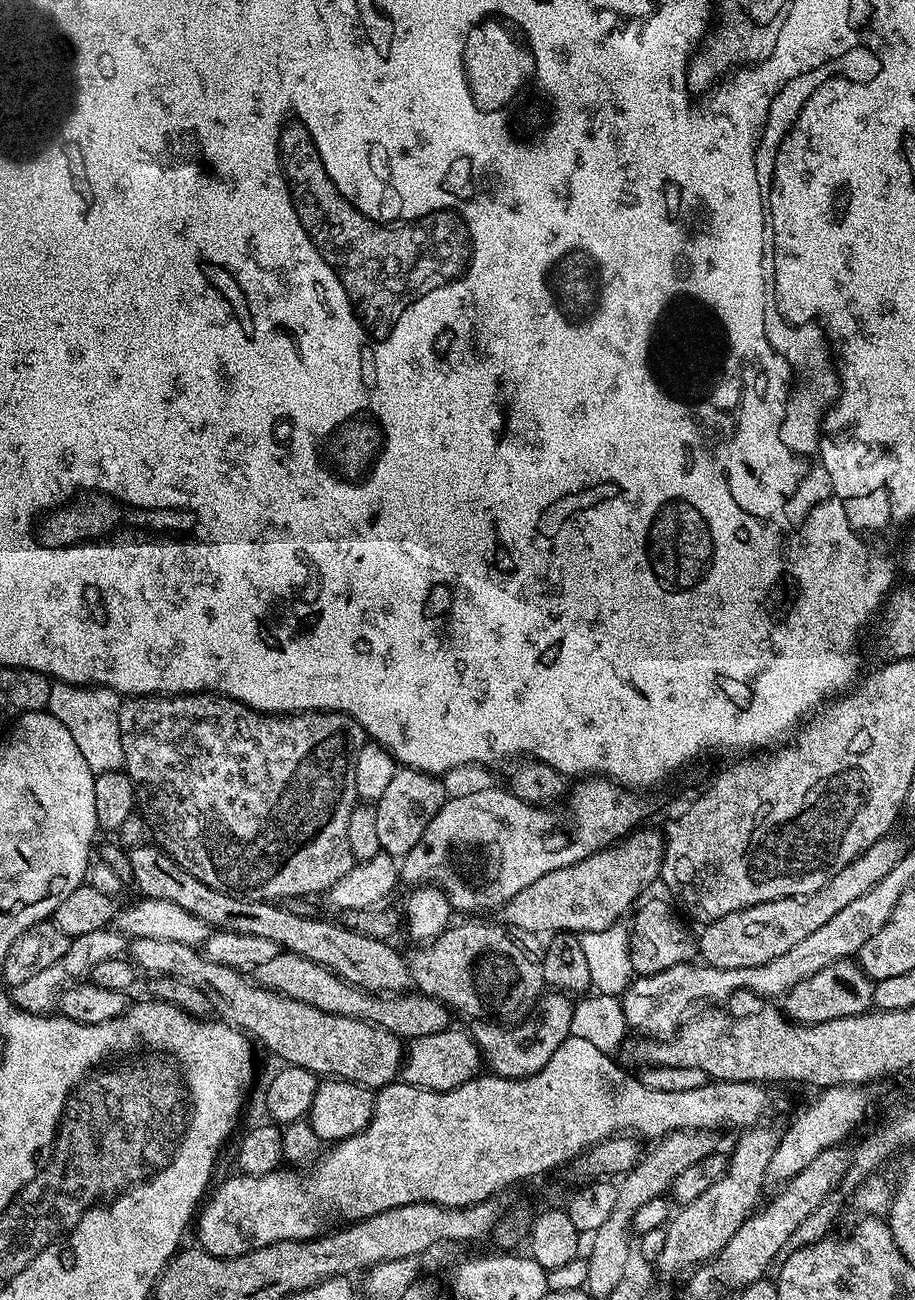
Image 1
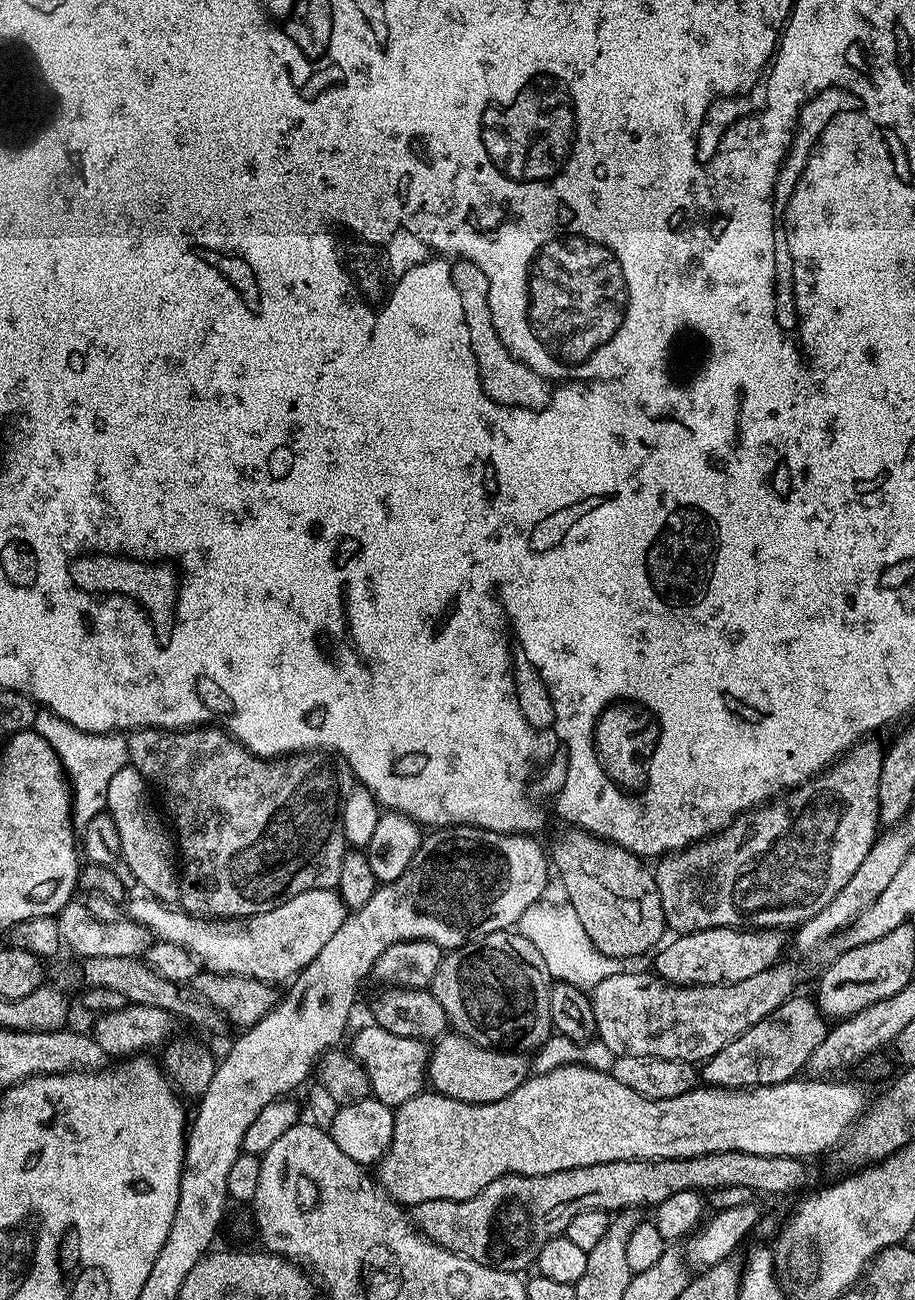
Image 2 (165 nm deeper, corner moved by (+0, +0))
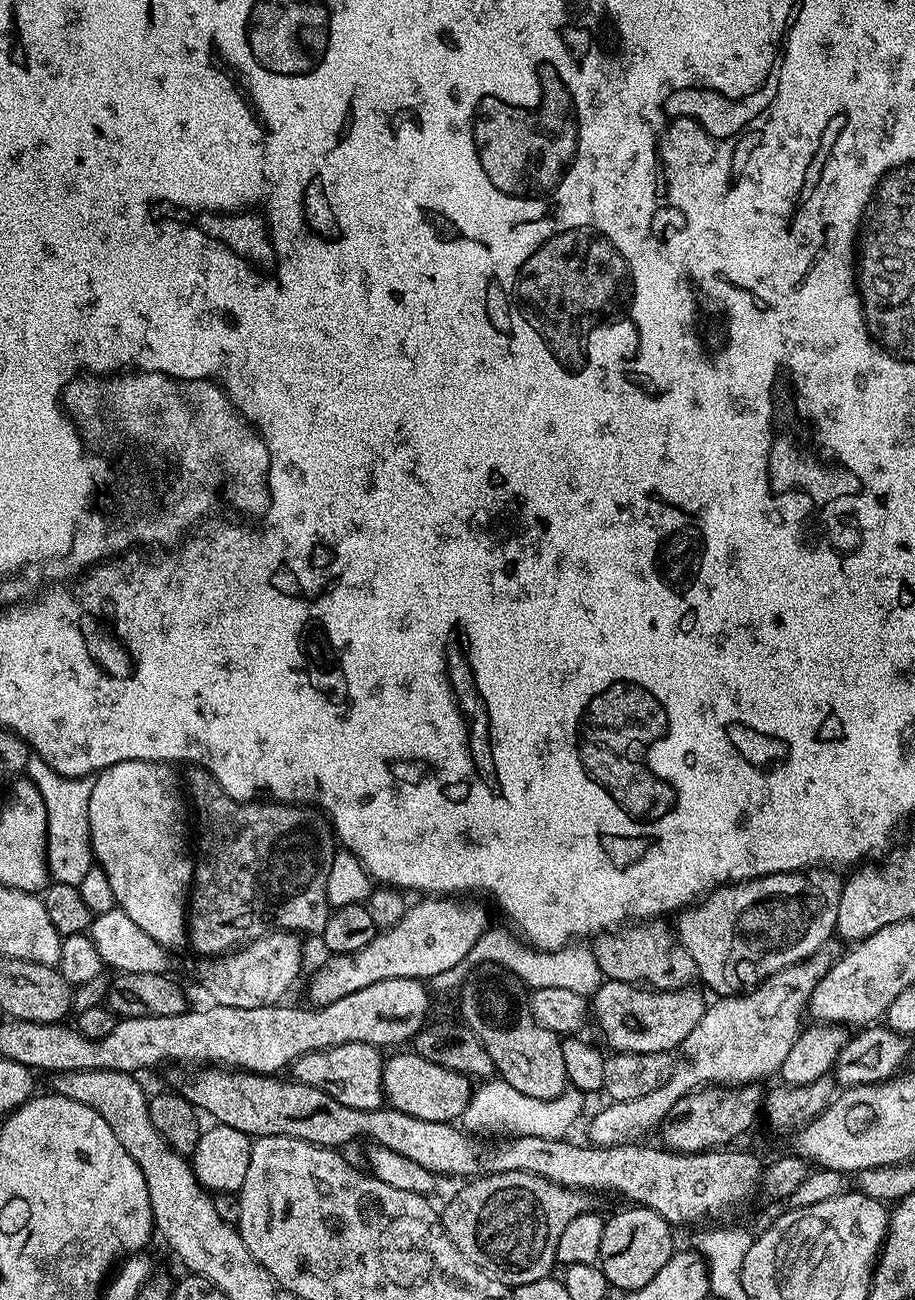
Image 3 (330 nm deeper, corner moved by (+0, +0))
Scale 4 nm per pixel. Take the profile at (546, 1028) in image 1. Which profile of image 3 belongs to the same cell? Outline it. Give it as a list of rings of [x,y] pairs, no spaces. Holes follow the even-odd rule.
[[[400,1050],[397,1056],[388,1056],[384,1062],[384,1098],[391,1107],[402,1110],[402,1114],[410,1114],[414,1118],[422,1118],[426,1122],[456,1122],[463,1117],[466,1106],[474,1091],[474,1084],[461,1072],[448,1070],[438,1066],[438,1062],[430,1062],[422,1058],[415,1050]]]

